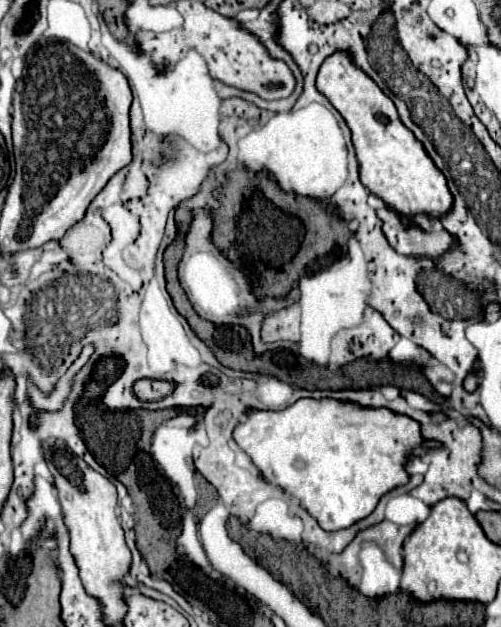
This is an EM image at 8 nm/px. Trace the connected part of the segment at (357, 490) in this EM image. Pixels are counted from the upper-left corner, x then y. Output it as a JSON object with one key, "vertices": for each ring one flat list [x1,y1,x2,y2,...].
{"vertices":[[300,398,284,410,252,410,248,418,236,426,234,440,272,484,300,500,318,524,330,532,368,516,382,494,406,484,408,474,404,468,416,448,442,448,438,440,422,438,420,422,410,416,336,398]]}

